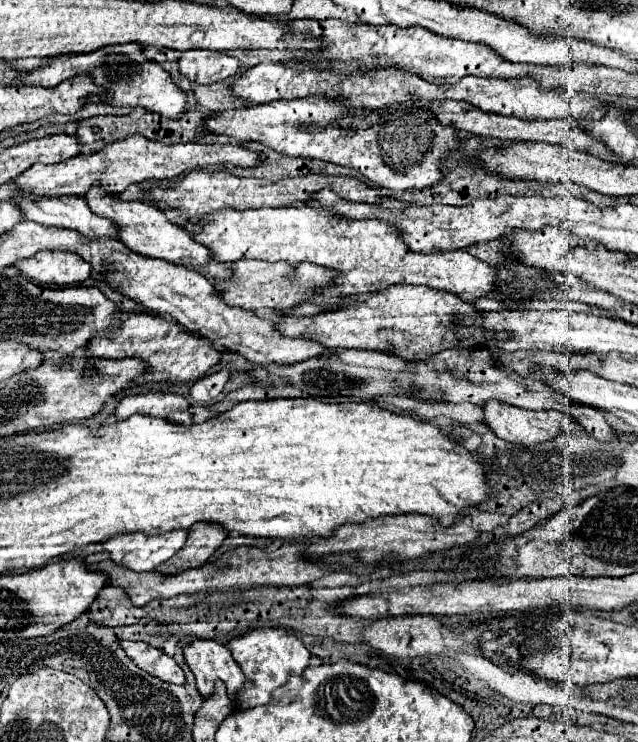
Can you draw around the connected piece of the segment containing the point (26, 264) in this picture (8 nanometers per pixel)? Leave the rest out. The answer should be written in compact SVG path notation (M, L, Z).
M41 250L29 260L15 264L23 276L35 282L47 282L57 286L79 286L91 276L91 264L75 252Z

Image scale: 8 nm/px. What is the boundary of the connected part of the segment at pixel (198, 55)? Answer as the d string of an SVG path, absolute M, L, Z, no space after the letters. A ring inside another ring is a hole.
M187 50L179 58L179 72L197 84L223 82L225 78L233 76L237 68L239 60L223 52Z

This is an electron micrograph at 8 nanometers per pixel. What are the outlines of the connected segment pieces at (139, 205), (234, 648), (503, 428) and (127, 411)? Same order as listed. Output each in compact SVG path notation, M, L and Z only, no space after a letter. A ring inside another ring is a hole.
M91 188L87 194L87 204L89 208L99 214L99 216L105 216L109 218L111 222L115 222L121 230L119 234L119 240L129 246L129 250L141 254L141 256L149 256L149 258L161 258L165 262L171 262L171 264L177 264L177 266L185 266L185 268L193 268L197 272L203 272L203 274L209 274L211 280L229 280L229 276L233 276L233 268L231 264L227 262L217 262L213 258L213 254L203 246L199 244L185 228L173 224L165 214L163 210L151 206L151 204L145 204L145 202L127 202L127 200L119 200L119 198L111 198L107 196L105 190L101 188Z
M255 628L255 630L235 638L229 644L229 650L247 678L237 696L239 710L249 710L253 706L267 704L271 700L273 690L283 686L287 682L289 674L301 676L305 672L305 668L309 668L309 660L311 660L311 654L305 648L305 644L283 628Z
M493 400L487 402L483 410L487 426L499 438L521 446L535 446L541 442L555 440L563 432L563 418L567 418L565 414L555 410L533 412Z
M147 392L147 394L129 394L123 396L115 408L115 420L125 420L133 414L145 414L153 418L163 418L175 424L189 426L191 412L189 402L183 396L169 392Z

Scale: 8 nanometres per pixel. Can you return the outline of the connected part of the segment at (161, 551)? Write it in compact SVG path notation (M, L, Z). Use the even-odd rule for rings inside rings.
M171 530L155 536L141 532L117 534L103 544L103 550L111 554L111 560L123 564L135 572L153 570L159 564L175 556L187 540L187 530Z

